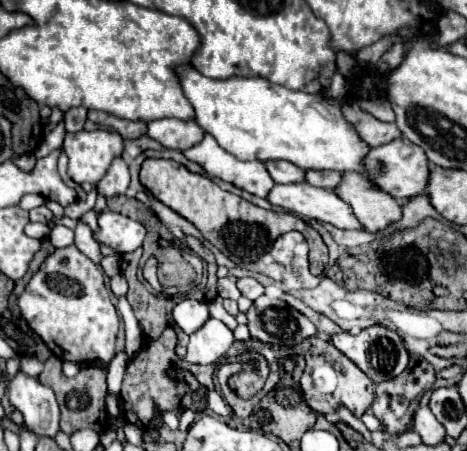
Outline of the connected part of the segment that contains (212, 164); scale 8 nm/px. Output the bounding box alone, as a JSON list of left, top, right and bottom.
[184,132,274,198]

